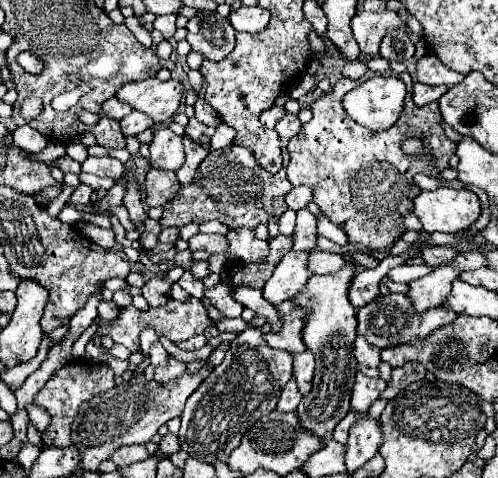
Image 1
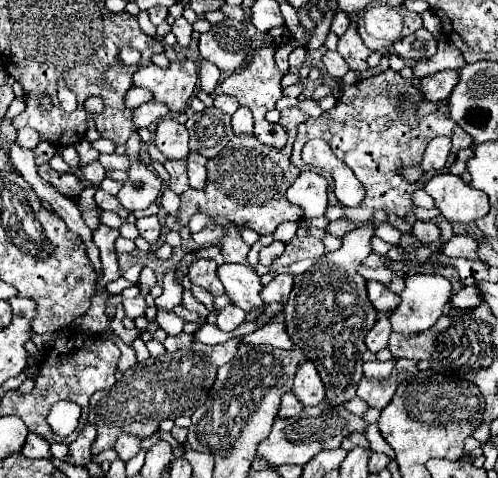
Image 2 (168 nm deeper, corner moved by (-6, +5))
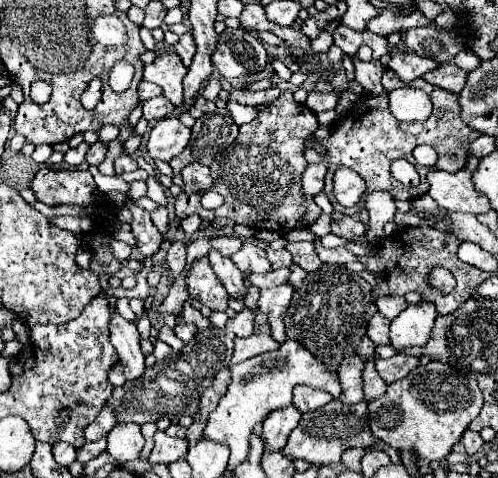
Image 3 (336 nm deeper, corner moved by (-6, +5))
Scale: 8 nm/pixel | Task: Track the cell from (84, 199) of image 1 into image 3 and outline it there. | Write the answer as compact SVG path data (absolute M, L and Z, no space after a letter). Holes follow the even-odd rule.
M96 142L96 144L92 144L90 150L88 150L88 154L86 154L86 164L98 166L98 164L104 160L106 152L108 152L108 144L104 144L104 142Z

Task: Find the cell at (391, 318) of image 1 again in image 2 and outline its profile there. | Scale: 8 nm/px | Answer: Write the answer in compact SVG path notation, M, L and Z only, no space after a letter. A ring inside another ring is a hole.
M464 286L450 300L450 306L452 308L474 308L478 304L482 304L482 296L478 294L478 290L474 290L474 286Z

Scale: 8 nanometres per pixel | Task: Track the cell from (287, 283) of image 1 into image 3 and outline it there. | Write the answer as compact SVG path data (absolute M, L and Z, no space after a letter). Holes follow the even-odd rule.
M282 284L276 288L266 288L260 292L260 300L258 300L258 310L262 314L266 314L268 324L270 324L270 336L276 342L286 342L286 332L284 332L284 316L288 312L290 306L290 298L292 298L292 290L290 286Z

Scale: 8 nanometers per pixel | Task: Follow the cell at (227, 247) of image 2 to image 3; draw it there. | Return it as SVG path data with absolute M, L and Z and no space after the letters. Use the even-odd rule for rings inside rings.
M244 242L244 246L232 256L232 260L236 262L236 266L244 272L272 272L272 266L266 258L266 252L252 242Z

